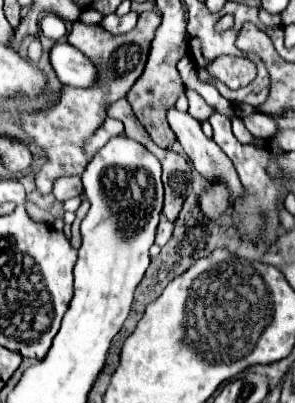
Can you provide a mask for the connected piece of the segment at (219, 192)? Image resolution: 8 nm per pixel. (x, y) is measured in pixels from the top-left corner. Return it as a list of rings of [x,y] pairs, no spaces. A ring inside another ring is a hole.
[[[212,184],[208,190],[204,190],[200,194],[198,202],[200,202],[202,212],[206,212],[206,216],[216,218],[228,208],[228,190],[222,184],[220,186]]]

